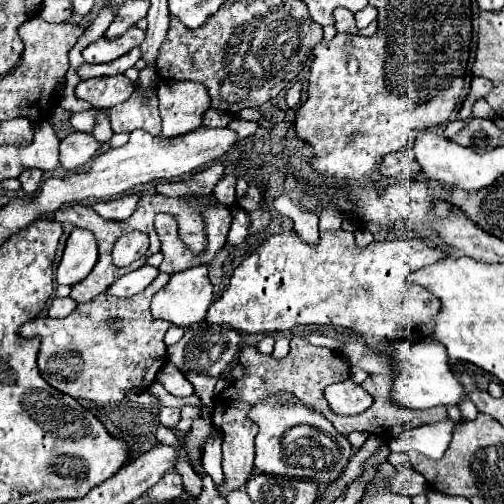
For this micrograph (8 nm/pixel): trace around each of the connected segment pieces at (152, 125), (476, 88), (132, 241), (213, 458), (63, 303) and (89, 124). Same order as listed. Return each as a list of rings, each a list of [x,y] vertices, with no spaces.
[[[135,90],[129,100],[111,108],[107,112],[107,116],[111,120],[113,132],[127,132],[129,134],[135,128],[143,128],[153,136],[161,134],[161,118],[159,118],[159,110],[157,110],[155,92],[151,94],[149,104],[143,104],[139,98],[139,92]]]
[[[475,76],[473,78],[473,82],[471,82],[471,92],[469,92],[469,96],[465,98],[465,102],[463,102],[463,108],[459,110],[459,120],[465,120],[469,114],[471,114],[471,108],[473,108],[473,104],[479,100],[479,98],[485,98],[485,94],[489,94],[491,92],[491,82],[487,82],[487,78],[479,78],[479,76]]]
[[[131,232],[121,236],[113,246],[113,264],[115,266],[129,266],[131,262],[139,260],[149,248],[149,238],[143,232]]]
[[[211,436],[205,442],[203,468],[213,478],[213,482],[223,482],[223,470],[221,470],[221,438],[219,436]]]
[[[53,298],[51,306],[49,306],[49,316],[51,318],[63,318],[63,316],[69,316],[73,310],[75,310],[77,302],[73,298]]]
[[[85,110],[83,114],[71,116],[71,124],[73,124],[73,128],[79,130],[79,132],[93,132],[99,114],[101,114],[101,110]]]

